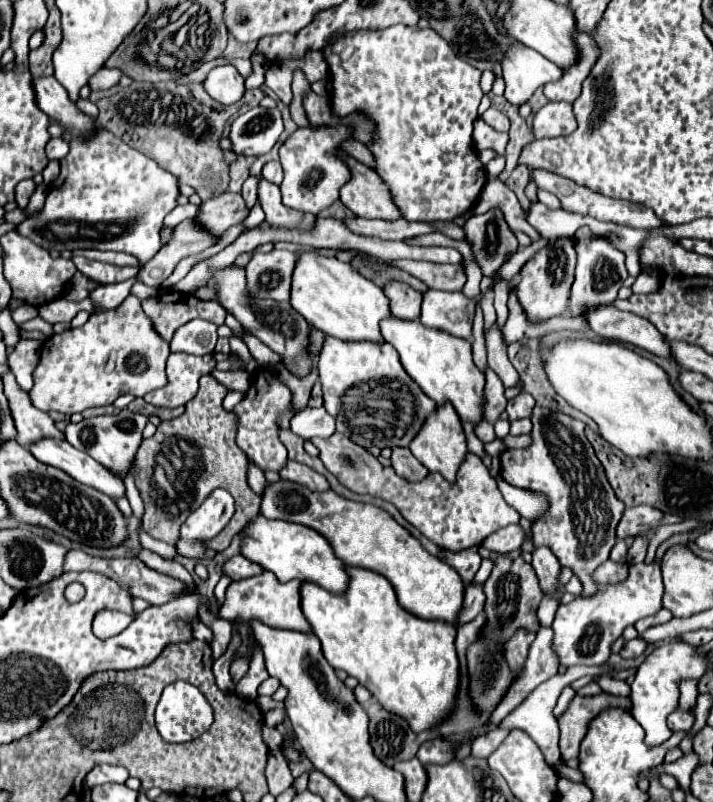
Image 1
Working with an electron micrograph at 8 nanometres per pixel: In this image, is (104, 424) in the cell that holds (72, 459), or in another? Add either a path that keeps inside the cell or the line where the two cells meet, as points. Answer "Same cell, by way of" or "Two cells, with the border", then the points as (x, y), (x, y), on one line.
Two cells, with the border (64, 438), (75, 449), (87, 453), (95, 461), (101, 462), (101, 465), (104, 465), (105, 469), (109, 469), (114, 476), (124, 480)

